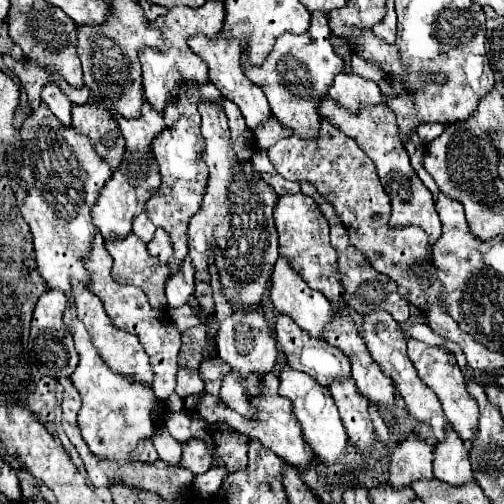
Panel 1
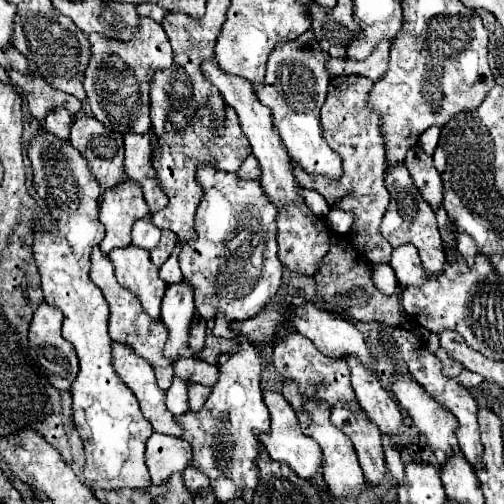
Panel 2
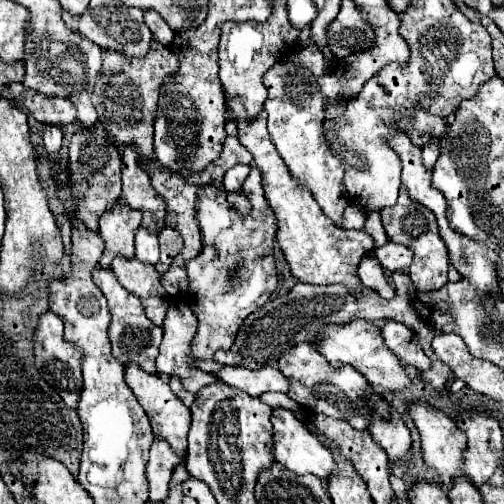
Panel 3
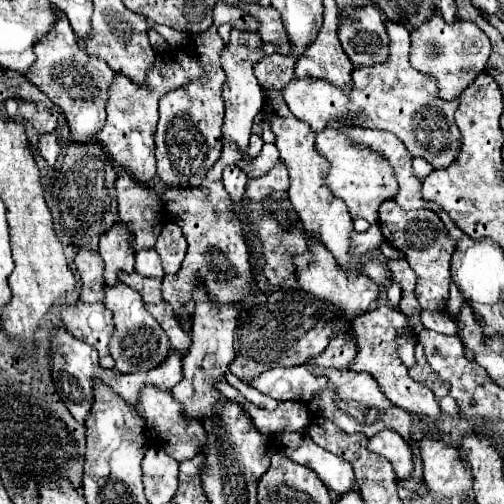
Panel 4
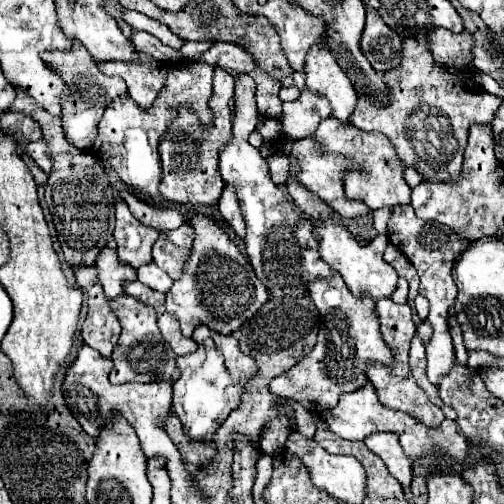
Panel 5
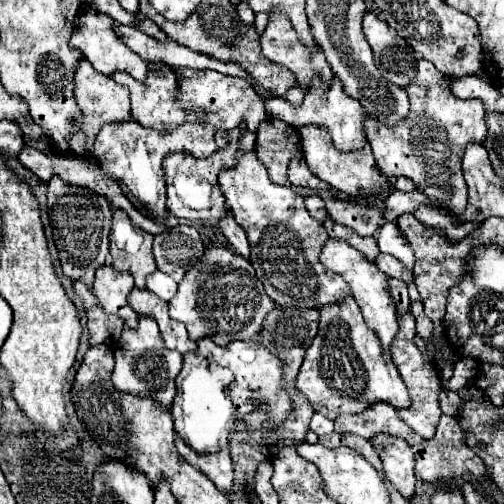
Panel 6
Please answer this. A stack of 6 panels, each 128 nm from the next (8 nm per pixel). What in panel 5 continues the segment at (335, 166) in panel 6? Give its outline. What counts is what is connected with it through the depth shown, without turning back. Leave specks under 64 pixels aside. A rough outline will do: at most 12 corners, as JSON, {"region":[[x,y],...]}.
{"region":[[326,118],[312,138],[354,164],[348,198],[408,204],[404,164],[384,136]]}

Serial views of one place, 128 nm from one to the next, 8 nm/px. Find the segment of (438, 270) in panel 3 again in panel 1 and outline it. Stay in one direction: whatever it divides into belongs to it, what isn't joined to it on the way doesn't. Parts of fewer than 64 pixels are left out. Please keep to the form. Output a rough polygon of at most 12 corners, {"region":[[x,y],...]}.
{"region":[[324,98],[320,116],[352,136],[390,196],[390,226],[440,238],[430,190],[386,104],[356,114]]}

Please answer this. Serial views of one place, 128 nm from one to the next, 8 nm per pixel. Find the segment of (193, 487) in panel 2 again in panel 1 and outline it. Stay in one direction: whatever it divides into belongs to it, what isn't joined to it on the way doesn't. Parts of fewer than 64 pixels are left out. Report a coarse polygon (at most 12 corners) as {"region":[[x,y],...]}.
{"region":[[202,440],[184,442],[182,466],[192,474],[208,472],[212,456]]}

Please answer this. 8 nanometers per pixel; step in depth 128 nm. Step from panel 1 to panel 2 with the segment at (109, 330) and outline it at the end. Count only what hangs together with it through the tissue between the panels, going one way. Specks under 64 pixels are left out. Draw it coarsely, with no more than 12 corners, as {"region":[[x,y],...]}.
{"region":[[112,348],[116,374],[134,392],[142,414],[160,434],[182,438],[148,362]]}

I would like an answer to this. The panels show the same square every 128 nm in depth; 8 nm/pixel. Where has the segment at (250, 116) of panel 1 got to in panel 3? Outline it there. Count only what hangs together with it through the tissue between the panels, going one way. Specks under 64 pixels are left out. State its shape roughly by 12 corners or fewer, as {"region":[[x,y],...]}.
{"region":[[226,99],[240,142],[264,170],[278,244],[306,284],[362,294],[374,252],[362,230],[336,228],[292,180],[266,128]]}

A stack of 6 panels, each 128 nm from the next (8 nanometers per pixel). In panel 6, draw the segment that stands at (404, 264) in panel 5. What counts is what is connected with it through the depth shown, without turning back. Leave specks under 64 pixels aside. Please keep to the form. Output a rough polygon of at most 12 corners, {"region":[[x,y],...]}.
{"region":[[379,253],[375,264],[390,277],[412,280],[412,274],[392,255]]}

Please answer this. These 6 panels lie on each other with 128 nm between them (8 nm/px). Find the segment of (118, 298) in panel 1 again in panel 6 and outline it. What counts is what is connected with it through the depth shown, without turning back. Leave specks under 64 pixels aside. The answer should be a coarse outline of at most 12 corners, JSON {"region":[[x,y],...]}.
{"region":[[152,318],[124,328],[112,382],[172,408],[182,354]]}

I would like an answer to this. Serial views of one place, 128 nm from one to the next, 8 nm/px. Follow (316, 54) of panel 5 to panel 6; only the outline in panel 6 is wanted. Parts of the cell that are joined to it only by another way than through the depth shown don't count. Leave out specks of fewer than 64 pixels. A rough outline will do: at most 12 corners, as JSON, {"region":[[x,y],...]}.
{"region":[[336,78],[300,106],[270,98],[266,112],[294,128],[326,128],[334,148],[368,144],[364,108]]}

